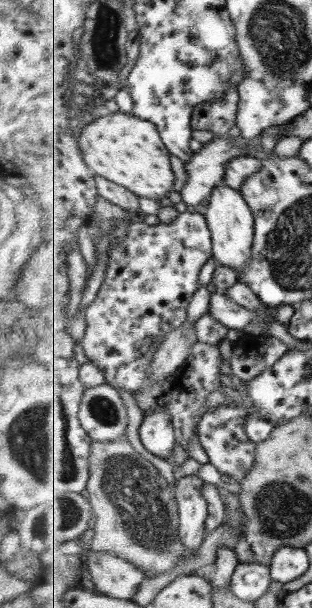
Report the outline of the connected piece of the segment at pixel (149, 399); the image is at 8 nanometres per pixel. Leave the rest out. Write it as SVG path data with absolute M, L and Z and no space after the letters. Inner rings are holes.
M191 209L178 215L171 223L155 224L133 222L127 230L127 237L113 246L108 253L109 267L105 281L98 291L98 296L85 309L87 331L82 339L82 346L89 362L96 363L105 371L107 379L113 387L127 390L137 401L144 416L163 411L171 416L177 442L185 451L190 450L190 441L197 436L201 417L207 413L207 395L211 391L221 389L221 363L223 355L215 344L197 341L189 352L185 363L165 381L150 381L150 367L154 355L162 346L166 335L181 327L187 319L187 307L193 293L199 285L199 273L203 265L215 257L214 242L205 215L195 213Z

